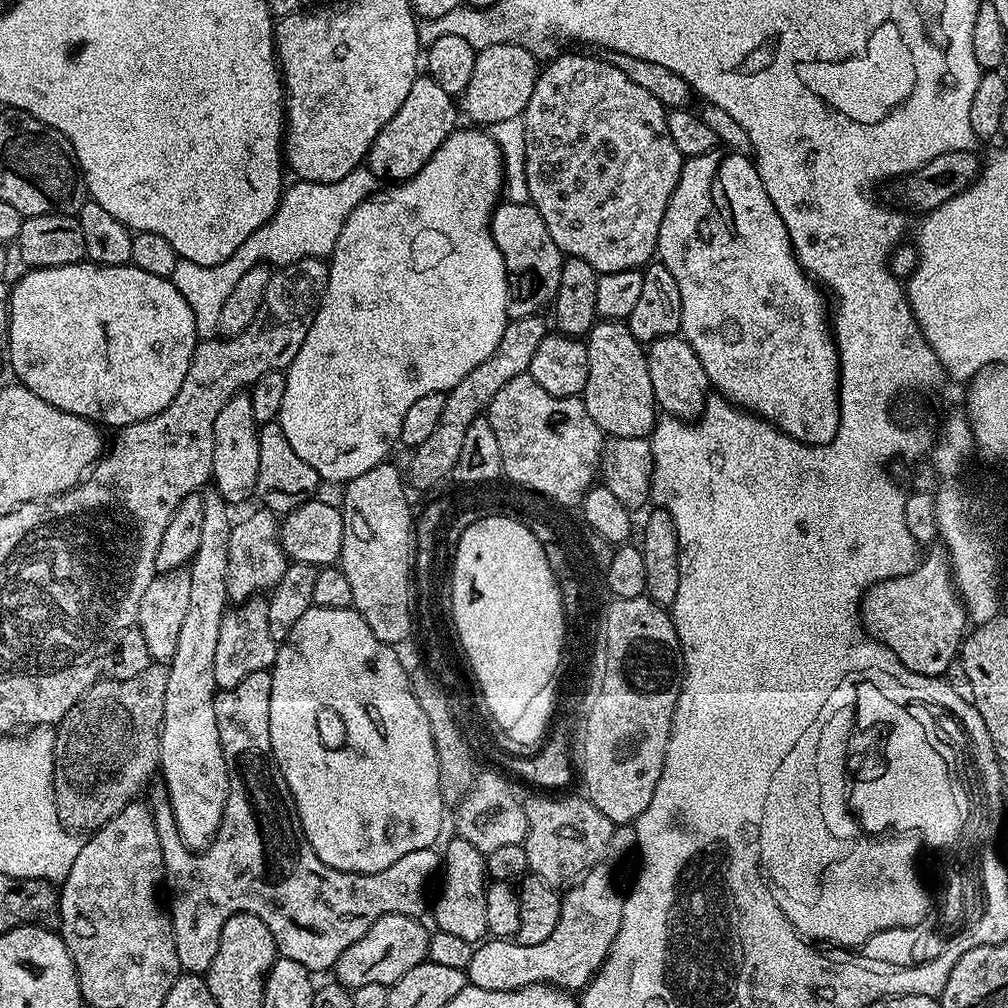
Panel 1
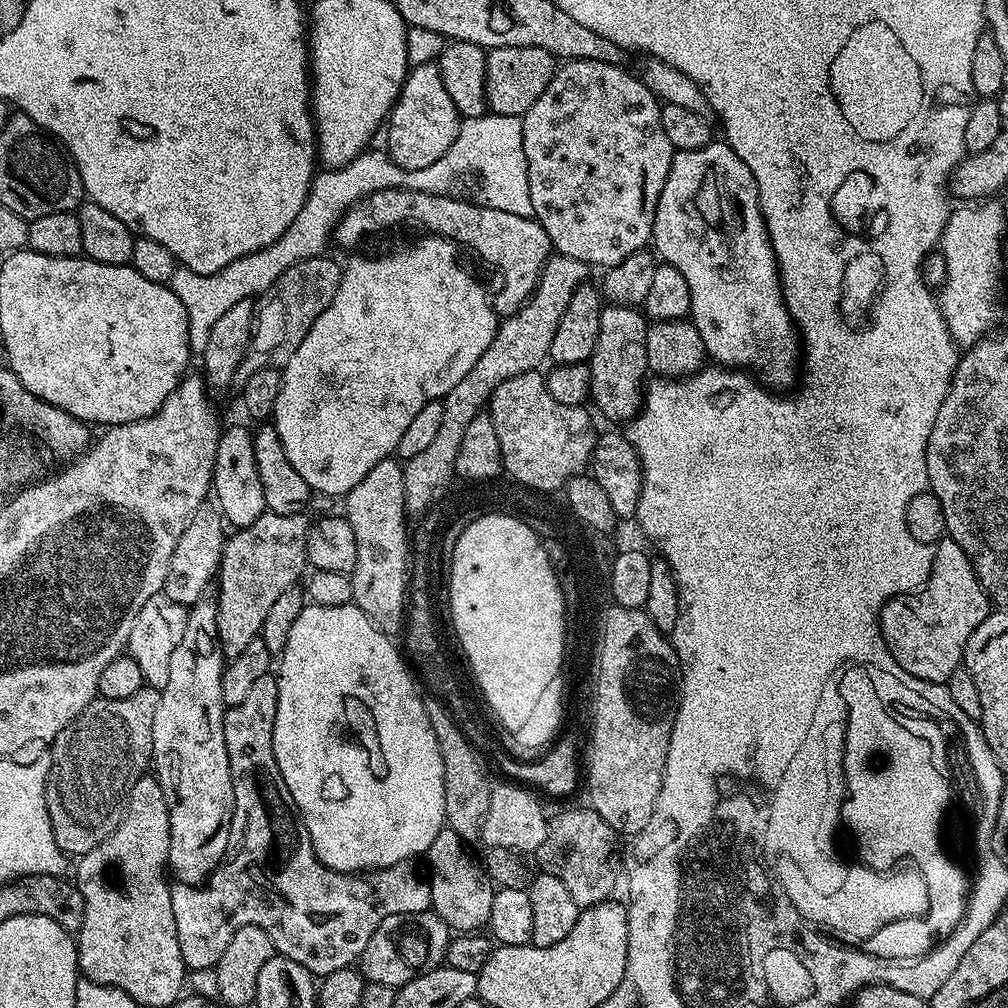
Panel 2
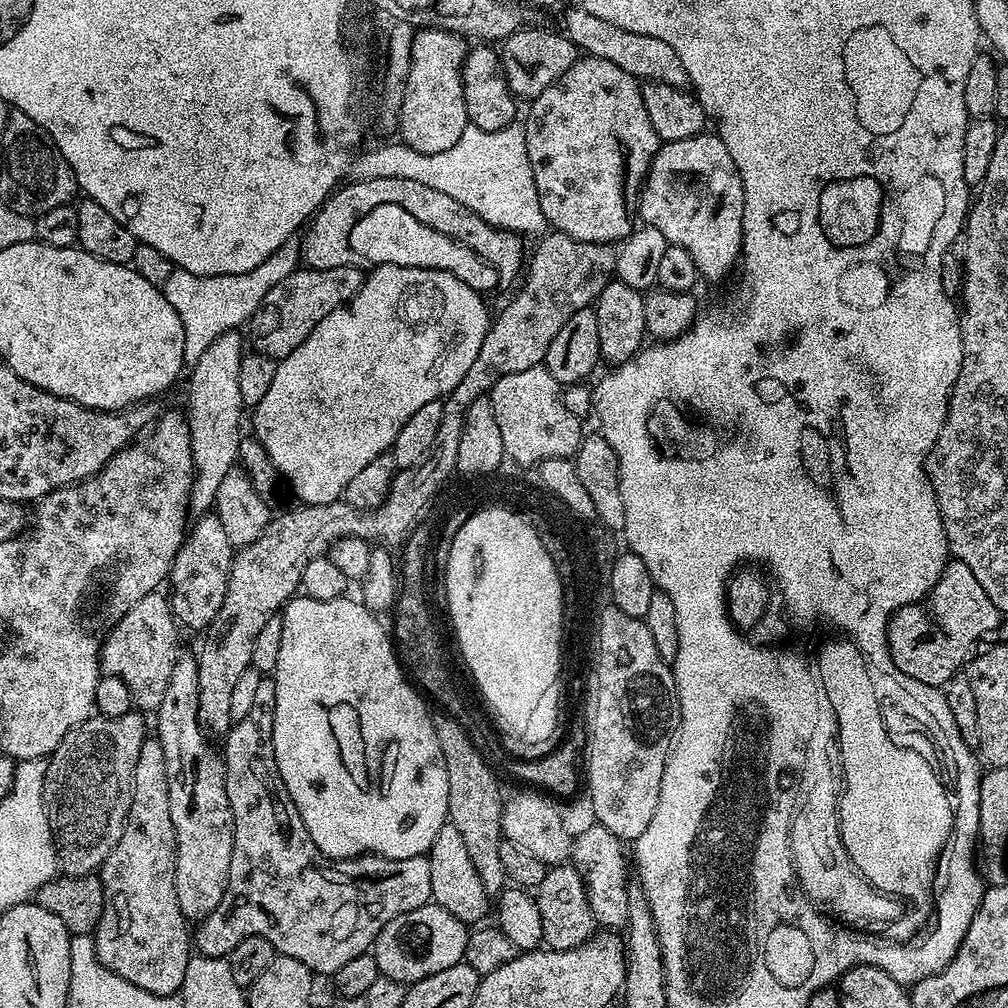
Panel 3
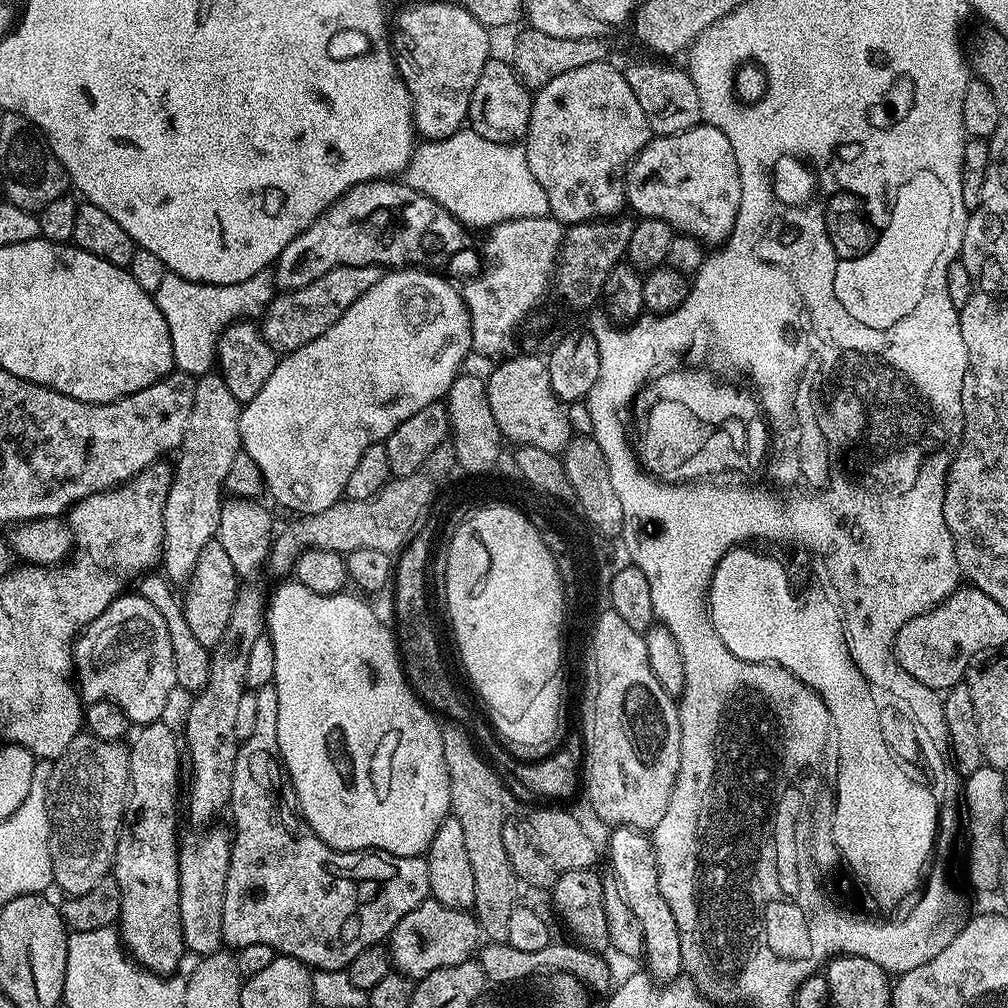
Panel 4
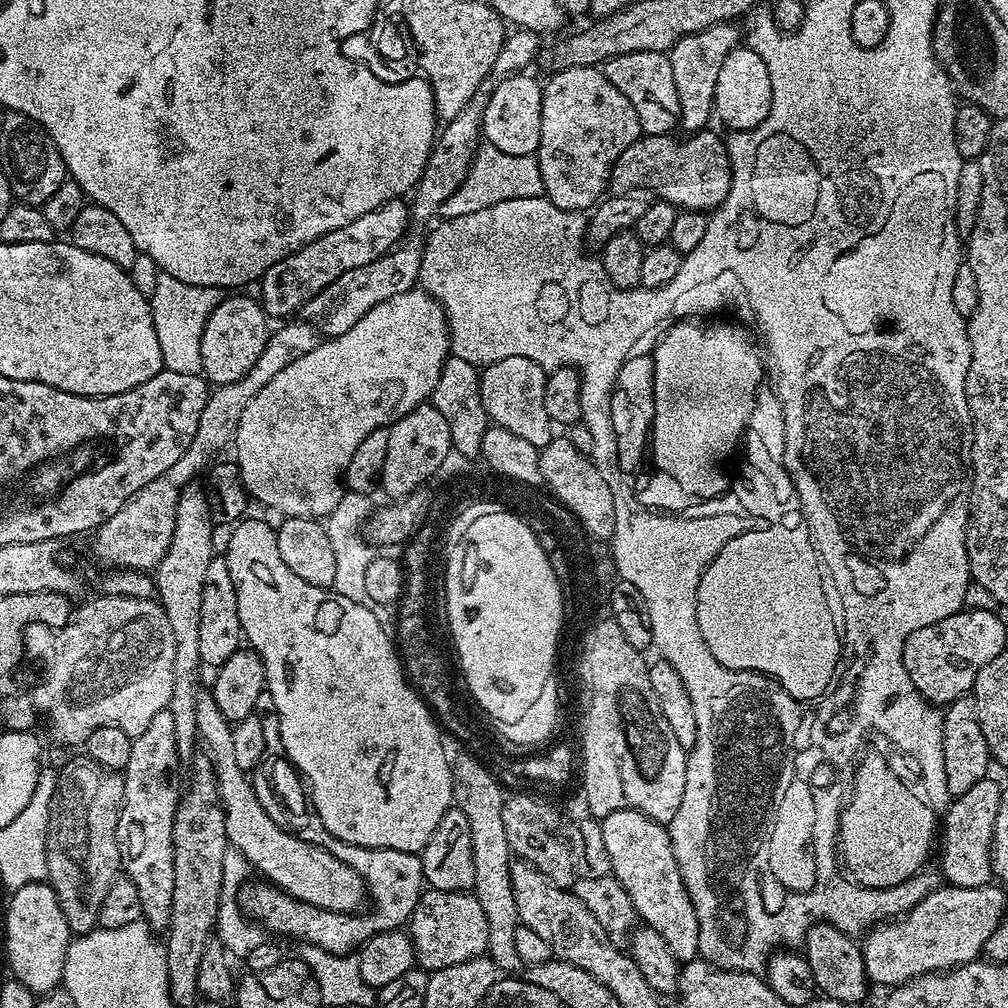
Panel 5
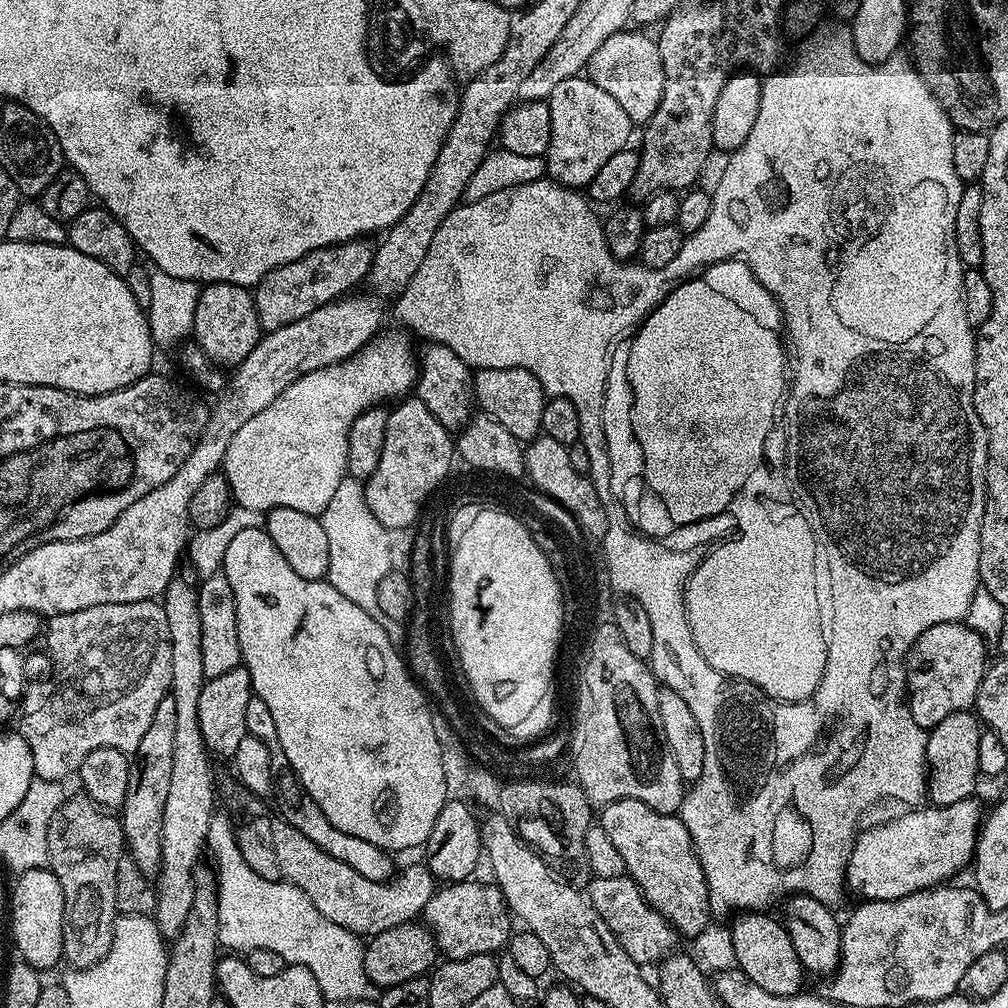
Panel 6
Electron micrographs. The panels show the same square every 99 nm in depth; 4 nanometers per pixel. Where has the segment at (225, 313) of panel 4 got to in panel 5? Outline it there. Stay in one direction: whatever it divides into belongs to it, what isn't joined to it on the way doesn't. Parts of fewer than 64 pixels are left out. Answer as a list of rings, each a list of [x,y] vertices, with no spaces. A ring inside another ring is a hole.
[[[160,275],[158,286],[150,298],[154,334],[158,334],[158,346],[162,346],[162,362],[165,369],[174,374],[202,373],[202,332],[210,314],[220,305],[222,292],[219,287],[206,284],[178,282],[173,276]]]

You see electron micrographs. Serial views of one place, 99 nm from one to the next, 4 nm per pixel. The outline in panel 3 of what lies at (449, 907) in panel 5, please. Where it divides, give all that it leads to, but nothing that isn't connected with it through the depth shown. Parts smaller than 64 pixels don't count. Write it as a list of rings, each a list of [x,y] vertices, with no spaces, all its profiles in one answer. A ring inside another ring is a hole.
[[[429,902],[418,906],[418,910],[390,918],[376,935],[370,955],[375,958],[382,976],[394,978],[394,982],[407,986],[422,978],[430,978],[430,974],[438,974],[438,970],[447,970],[449,966],[461,963],[469,931],[469,925],[454,918],[454,914]]]

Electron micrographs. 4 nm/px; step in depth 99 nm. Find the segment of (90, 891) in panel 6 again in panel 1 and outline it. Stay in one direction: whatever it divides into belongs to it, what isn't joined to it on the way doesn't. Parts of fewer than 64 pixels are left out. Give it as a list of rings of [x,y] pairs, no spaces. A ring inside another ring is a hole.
[[[153,662],[138,678],[126,678],[125,680],[113,680],[111,678],[101,678],[66,710],[66,714],[55,725],[56,741],[54,742],[54,770],[52,771],[52,789],[54,790],[54,802],[58,810],[58,818],[64,823],[64,827],[76,834],[91,834],[100,828],[110,818],[114,818],[126,805],[133,803],[140,792],[140,787],[147,782],[148,778],[157,773],[160,762],[160,727],[162,726],[162,714],[166,710],[166,682],[168,681],[168,670],[163,663]]]

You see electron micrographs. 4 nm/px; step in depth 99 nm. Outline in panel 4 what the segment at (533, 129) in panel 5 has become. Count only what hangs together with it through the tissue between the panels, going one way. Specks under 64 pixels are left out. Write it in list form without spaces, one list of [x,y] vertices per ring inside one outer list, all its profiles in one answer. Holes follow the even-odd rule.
[[[490,58],[478,80],[474,82],[474,90],[470,94],[467,123],[472,131],[482,134],[482,138],[490,138],[492,142],[510,144],[519,141],[528,130],[532,96],[529,89],[516,76],[511,63],[507,59]]]

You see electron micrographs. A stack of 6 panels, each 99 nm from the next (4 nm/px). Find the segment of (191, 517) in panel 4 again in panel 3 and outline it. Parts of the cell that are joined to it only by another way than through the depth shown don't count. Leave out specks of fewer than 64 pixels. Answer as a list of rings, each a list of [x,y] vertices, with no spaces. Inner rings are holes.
[[[233,330],[210,342],[206,354],[202,354],[187,373],[186,419],[192,447],[192,492],[188,495],[188,503],[196,514],[207,513],[215,505],[218,485],[228,472],[233,471],[240,454],[240,419],[244,412],[246,416],[242,390],[238,390],[238,366],[246,351],[246,340],[240,334]]]

